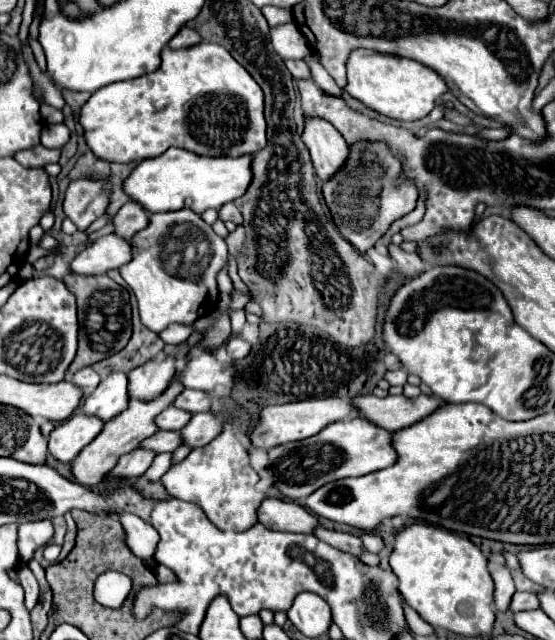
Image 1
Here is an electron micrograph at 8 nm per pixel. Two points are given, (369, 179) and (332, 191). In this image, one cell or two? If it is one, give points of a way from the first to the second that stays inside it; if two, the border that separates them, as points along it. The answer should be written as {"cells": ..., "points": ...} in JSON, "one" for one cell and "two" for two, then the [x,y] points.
{"cells":"one","points":[[350,183]]}

